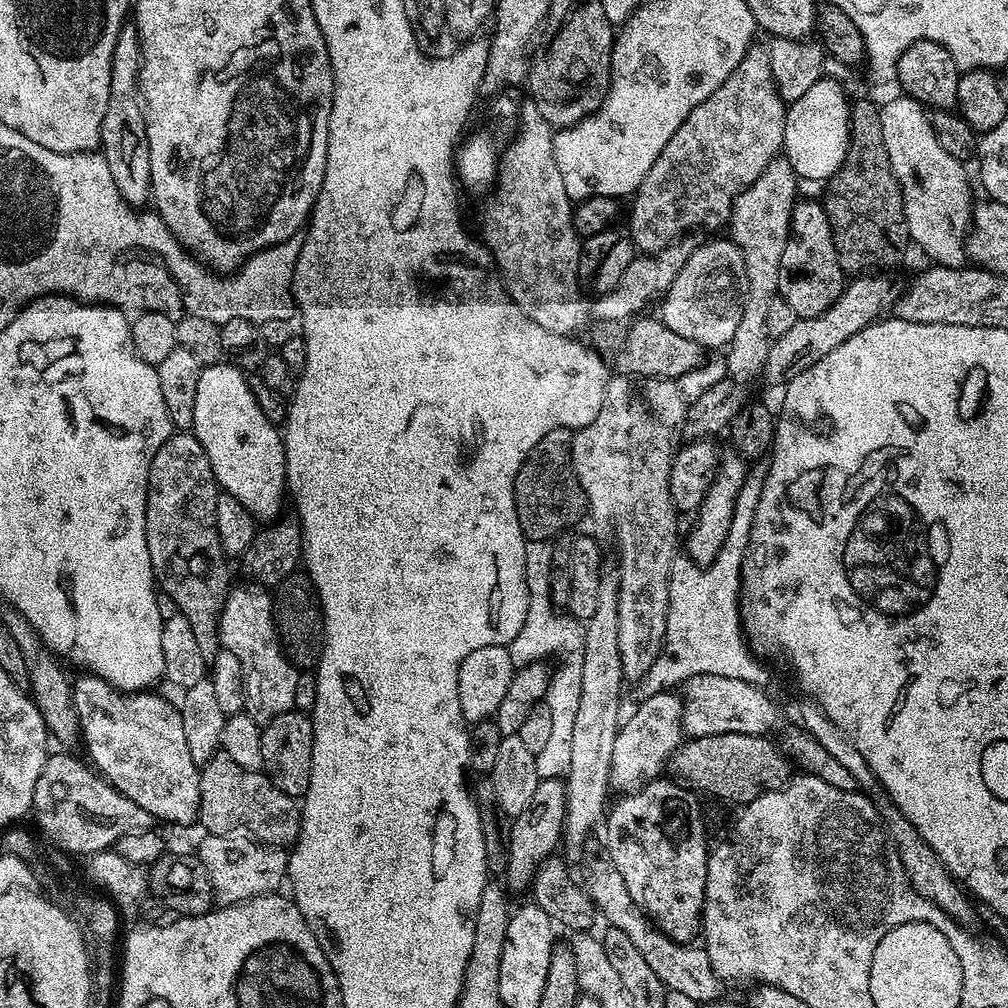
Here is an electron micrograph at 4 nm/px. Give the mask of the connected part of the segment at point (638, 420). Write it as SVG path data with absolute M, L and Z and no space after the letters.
M613 375L606 386L606 398L602 398L602 410L598 410L594 422L590 426L582 426L575 429L572 437L572 469L582 486L582 490L588 499L588 512L596 520L601 520L604 524L612 527L612 532L616 535L616 556L620 559L620 568L617 569L619 578L618 594L618 648L622 659L624 677L627 681L635 682L643 679L646 672L652 668L662 651L665 638L667 612L669 604L669 580L671 576L672 561L678 555L676 549L676 519L678 513L672 495L670 494L670 470L672 469L672 459L676 457L678 441L681 439L682 429L685 422L686 399L680 393L677 381L660 380L657 376L622 376Z

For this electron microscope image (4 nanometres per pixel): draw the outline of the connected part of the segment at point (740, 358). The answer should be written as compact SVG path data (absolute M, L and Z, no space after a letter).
M777 158L758 174L758 178L745 192L739 192L732 207L730 239L742 250L746 262L748 293L744 299L742 322L734 330L732 343L727 345L727 375L737 382L759 377L766 366L770 337L766 330L766 309L778 294L778 270L782 266L782 250L786 250L788 234L792 230L792 212L798 203L796 196L798 177L792 163Z

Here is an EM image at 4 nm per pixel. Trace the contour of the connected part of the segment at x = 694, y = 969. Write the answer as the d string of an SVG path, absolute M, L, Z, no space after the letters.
M601 858L589 866L586 891L596 904L599 915L603 919L605 916L611 927L622 930L622 934L630 937L630 942L634 942L634 947L650 965L650 970L658 974L667 991L687 994L700 1006L721 999L724 982L712 969L708 951L695 943L680 944L676 940L671 940L661 928L656 927L648 919L648 915L640 909L638 902L630 898L630 890L626 890L626 881L622 879L622 874L618 874L611 860Z

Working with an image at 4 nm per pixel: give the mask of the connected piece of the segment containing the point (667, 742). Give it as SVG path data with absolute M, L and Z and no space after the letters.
M673 691L660 692L652 698L648 698L645 702L637 705L634 711L628 718L621 723L620 730L615 736L613 755L611 758L611 782L610 786L619 793L627 794L636 792L644 787L651 780L657 779L665 769L669 757L673 755L677 748L683 743L684 731L682 720L685 715L685 705L683 699Z

